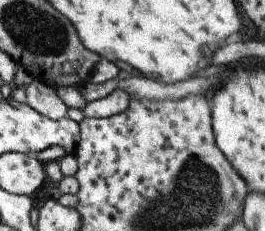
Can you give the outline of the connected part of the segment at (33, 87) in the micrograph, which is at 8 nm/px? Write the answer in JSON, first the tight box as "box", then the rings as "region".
{"box":[25,79,67,121],"region":[[[32,79],[25,86],[25,103],[38,114],[56,121],[66,118],[67,106],[56,94],[55,87],[40,79]]]}

